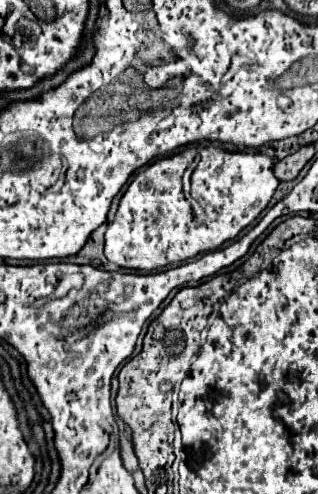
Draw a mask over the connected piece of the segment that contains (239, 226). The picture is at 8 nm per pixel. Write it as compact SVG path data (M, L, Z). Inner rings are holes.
M212 146L198 148L196 154L192 148L156 160L136 174L120 198L116 216L106 230L106 258L116 266L152 272L194 258L200 252L216 250L222 242L236 238L268 206L278 188L278 178L272 174L272 166L268 156L228 152ZM192 162L196 162L196 168L190 178L190 194L202 206L204 220L198 218L182 192L182 174Z

